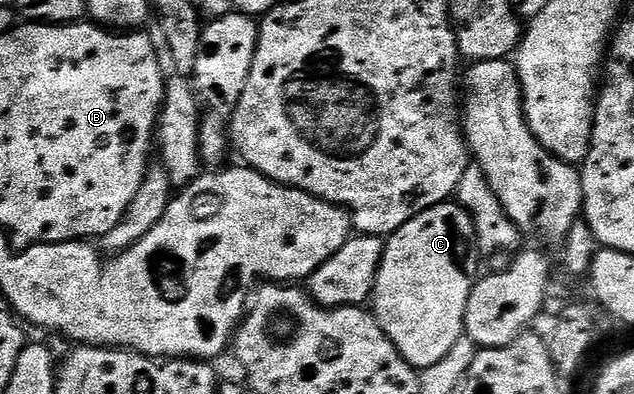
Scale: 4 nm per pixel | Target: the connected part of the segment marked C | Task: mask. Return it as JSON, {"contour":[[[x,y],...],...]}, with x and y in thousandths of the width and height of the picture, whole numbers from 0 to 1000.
{"contour":[[[718,508],[697,513],[664,538],[609,607],[604,657],[591,703],[588,794],[631,904],[656,939],[666,944],[689,924],[689,914],[702,914],[702,904],[708,904],[708,883],[732,855],[733,782],[740,772],[744,723],[757,693],[756,655],[759,637],[749,558]]]}

